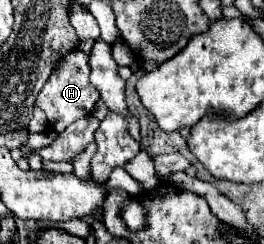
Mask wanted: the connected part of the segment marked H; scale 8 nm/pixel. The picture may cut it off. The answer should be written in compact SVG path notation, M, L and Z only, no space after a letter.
M72 50L68 56L64 56L64 62L62 62L60 70L52 72L52 76L48 78L40 96L36 98L36 104L46 112L48 126L56 134L62 134L66 130L66 126L70 126L78 118L90 116L94 112L94 104L96 104L98 98L100 98L100 92L90 82L88 54L84 54L82 50Z

